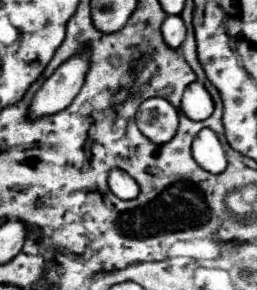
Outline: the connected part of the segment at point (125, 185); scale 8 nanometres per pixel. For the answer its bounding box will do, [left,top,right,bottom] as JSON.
[108,170,140,200]

